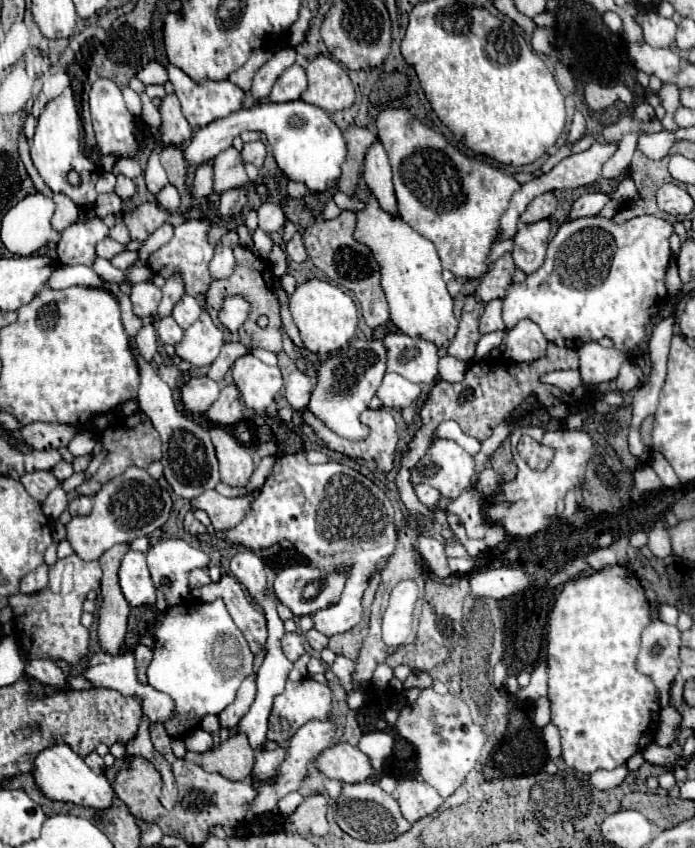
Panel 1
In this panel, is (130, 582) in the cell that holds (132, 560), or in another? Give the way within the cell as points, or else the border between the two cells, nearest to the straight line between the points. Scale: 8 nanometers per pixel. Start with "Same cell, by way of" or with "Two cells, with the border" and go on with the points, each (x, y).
Same cell, by way of (126, 572)

